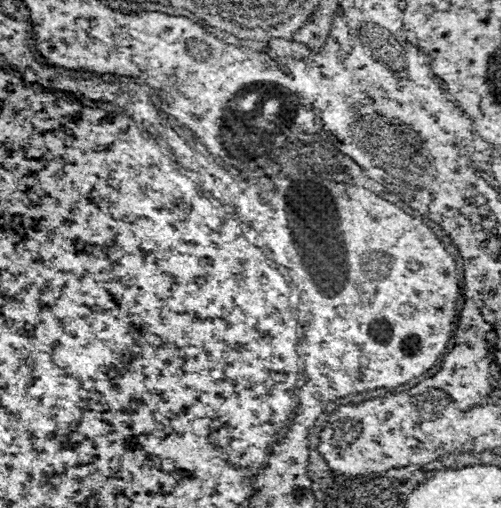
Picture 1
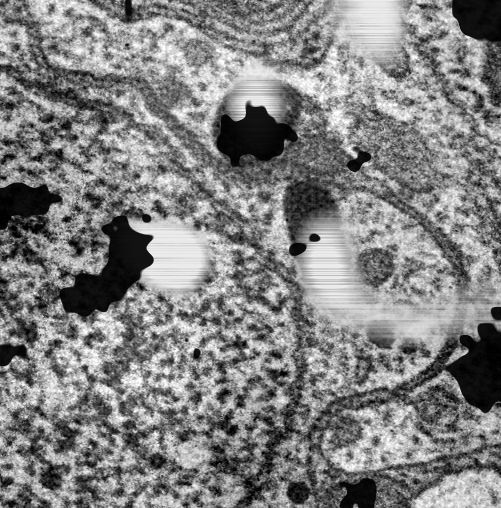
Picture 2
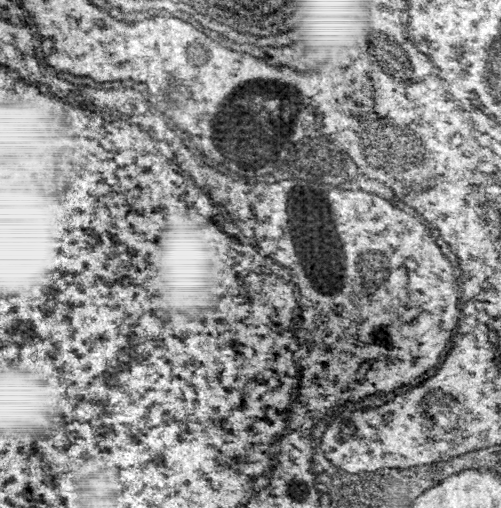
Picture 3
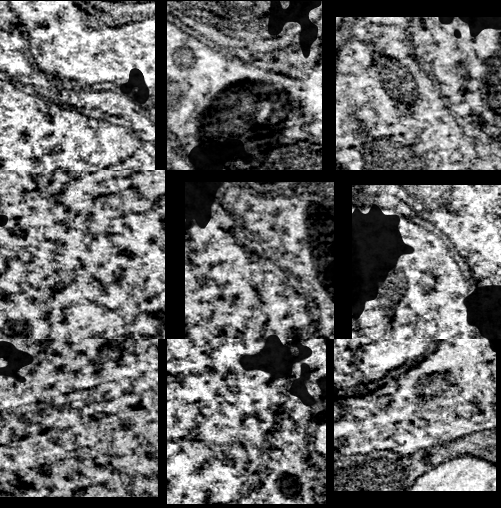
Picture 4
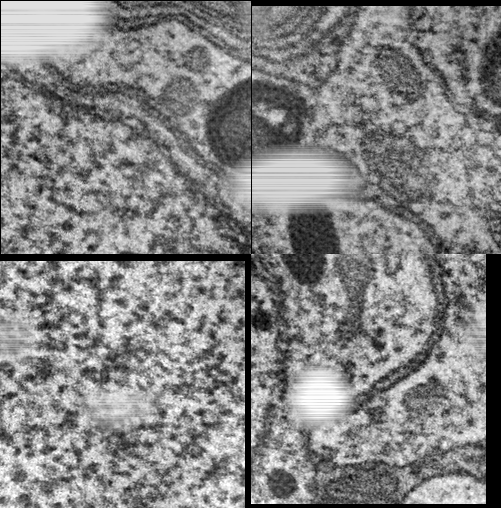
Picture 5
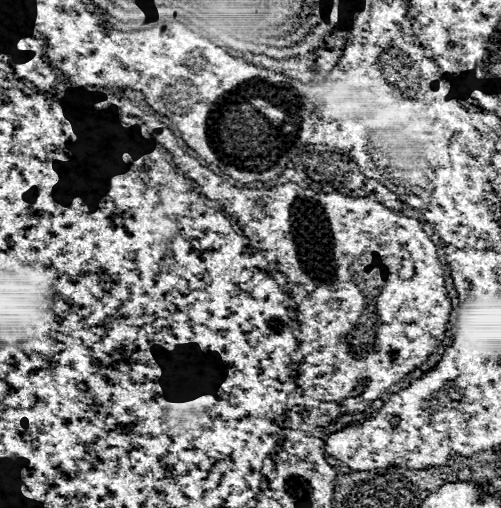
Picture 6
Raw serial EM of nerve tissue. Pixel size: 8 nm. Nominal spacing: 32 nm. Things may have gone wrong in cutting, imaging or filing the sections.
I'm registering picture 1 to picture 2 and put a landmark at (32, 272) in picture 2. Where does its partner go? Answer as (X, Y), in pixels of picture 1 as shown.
(32, 272)

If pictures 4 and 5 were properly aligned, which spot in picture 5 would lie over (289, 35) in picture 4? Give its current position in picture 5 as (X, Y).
(302, 39)

